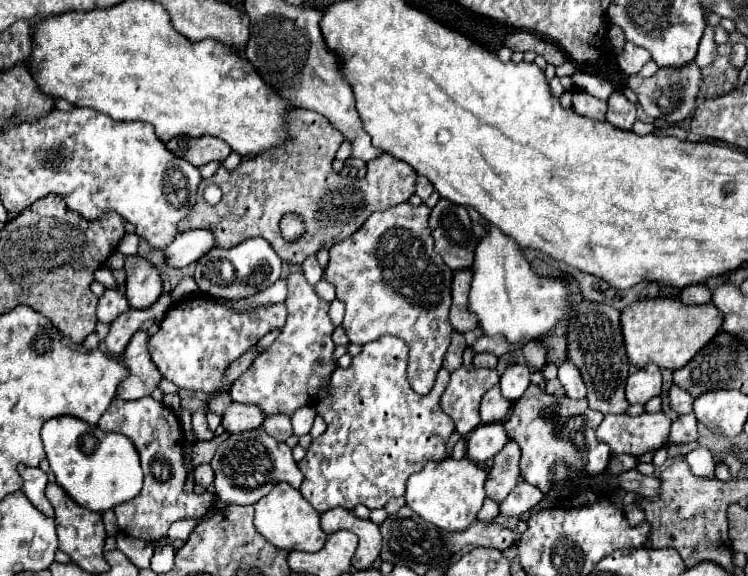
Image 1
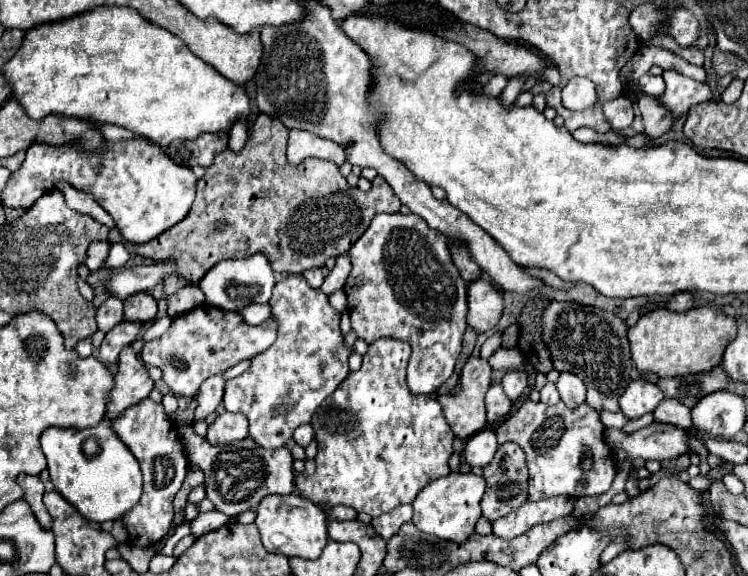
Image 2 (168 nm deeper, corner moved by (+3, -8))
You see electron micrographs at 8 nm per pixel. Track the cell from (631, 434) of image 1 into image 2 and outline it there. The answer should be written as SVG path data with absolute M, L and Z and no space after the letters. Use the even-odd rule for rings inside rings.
M651 423L645 429L639 429L631 435L619 429L605 429L605 441L613 449L627 451L629 459L677 459L679 455L689 453L691 433L665 423Z

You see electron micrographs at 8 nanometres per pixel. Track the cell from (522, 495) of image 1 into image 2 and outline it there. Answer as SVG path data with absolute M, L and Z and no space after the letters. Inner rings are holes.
M553 497L543 501L527 501L519 511L505 515L493 523L493 535L501 539L515 539L527 533L533 525L553 521L561 515L573 513L573 497Z

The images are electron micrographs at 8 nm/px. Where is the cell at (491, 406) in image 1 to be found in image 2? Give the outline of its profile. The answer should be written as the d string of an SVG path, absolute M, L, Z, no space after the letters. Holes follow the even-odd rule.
M495 383L495 385L489 387L485 403L487 403L487 421L491 425L503 421L511 413L511 409L513 409L513 401L507 399L507 395L503 395L501 383Z

